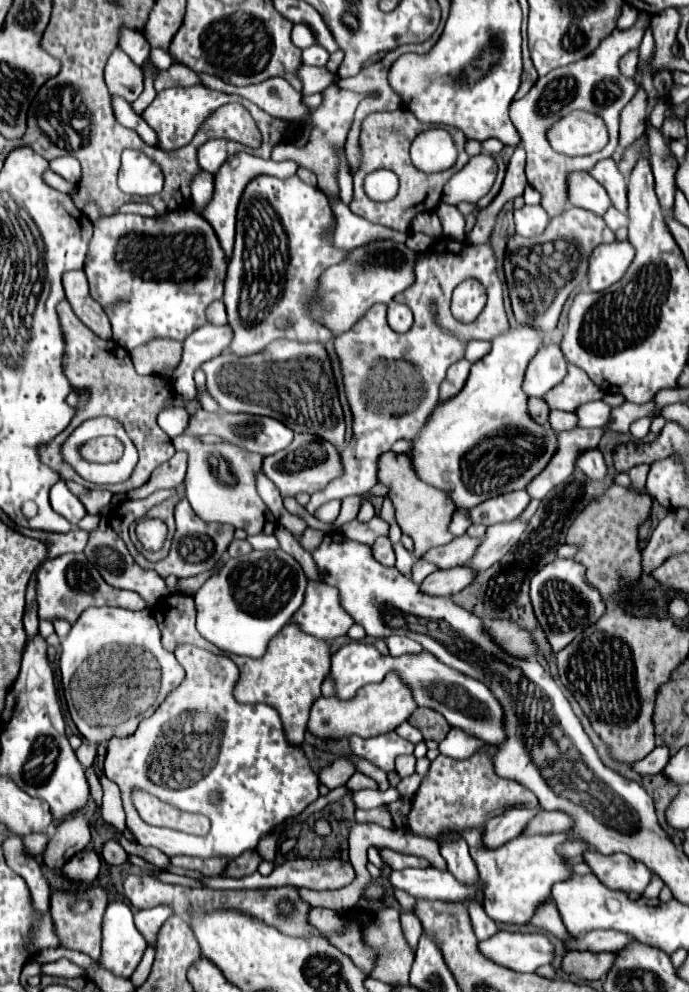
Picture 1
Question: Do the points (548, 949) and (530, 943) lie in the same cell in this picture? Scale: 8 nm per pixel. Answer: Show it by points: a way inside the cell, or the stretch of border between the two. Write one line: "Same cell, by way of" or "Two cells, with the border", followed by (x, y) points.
Same cell, by way of (539, 942)

